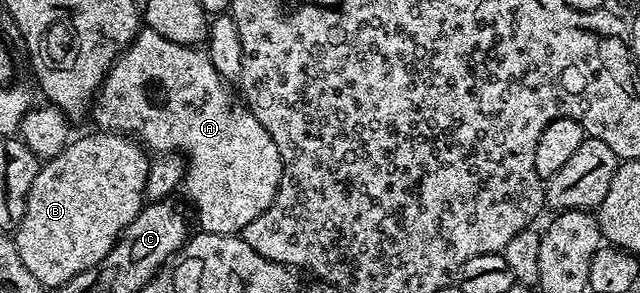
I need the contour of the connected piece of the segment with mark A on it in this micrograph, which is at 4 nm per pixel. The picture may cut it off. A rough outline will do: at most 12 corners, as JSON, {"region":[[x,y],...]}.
{"region":[[142,29],[91,104],[187,160],[210,235],[275,201],[279,145],[204,50]]}

